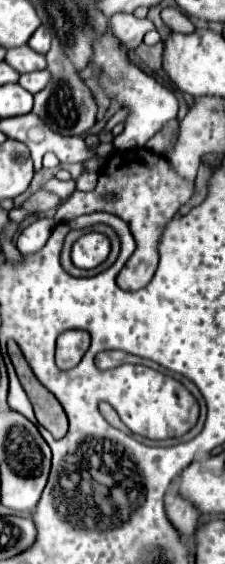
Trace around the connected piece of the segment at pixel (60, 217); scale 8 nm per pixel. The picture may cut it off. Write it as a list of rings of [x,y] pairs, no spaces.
[[[148,149],[140,151],[116,151],[110,159],[106,169],[100,173],[98,185],[94,191],[84,193],[84,191],[74,191],[56,211],[54,221],[56,223],[66,223],[72,221],[84,213],[94,213],[94,211],[112,211],[114,215],[122,217],[136,239],[136,251],[128,259],[128,263],[122,267],[118,273],[118,287],[126,291],[136,291],[142,289],[150,283],[150,279],[156,273],[158,267],[158,243],[164,233],[166,223],[178,213],[180,205],[184,205],[190,195],[192,195],[194,185],[180,179],[170,163]]]

